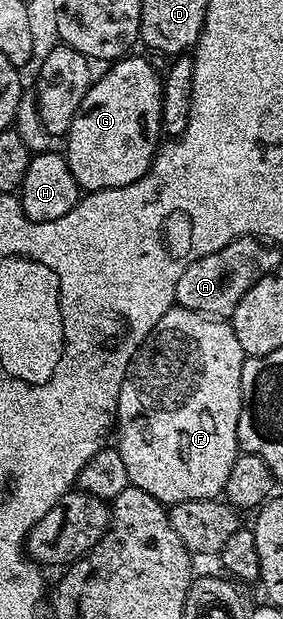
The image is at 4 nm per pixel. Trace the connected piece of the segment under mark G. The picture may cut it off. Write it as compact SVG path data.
M125 55L109 64L104 74L97 76L93 80L92 86L86 91L86 99L82 99L82 103L78 107L78 111L74 115L74 123L70 123L66 134L66 142L68 141L68 149L66 148L66 156L70 171L74 171L74 179L80 185L81 190L91 191L93 189L113 189L114 187L126 187L130 183L134 183L138 179L146 177L148 168L152 165L152 160L156 158L156 151L162 141L162 130L160 128L160 112L162 111L162 99L160 96L164 94L161 74L156 73L156 69L144 57L136 57L137 55Z

